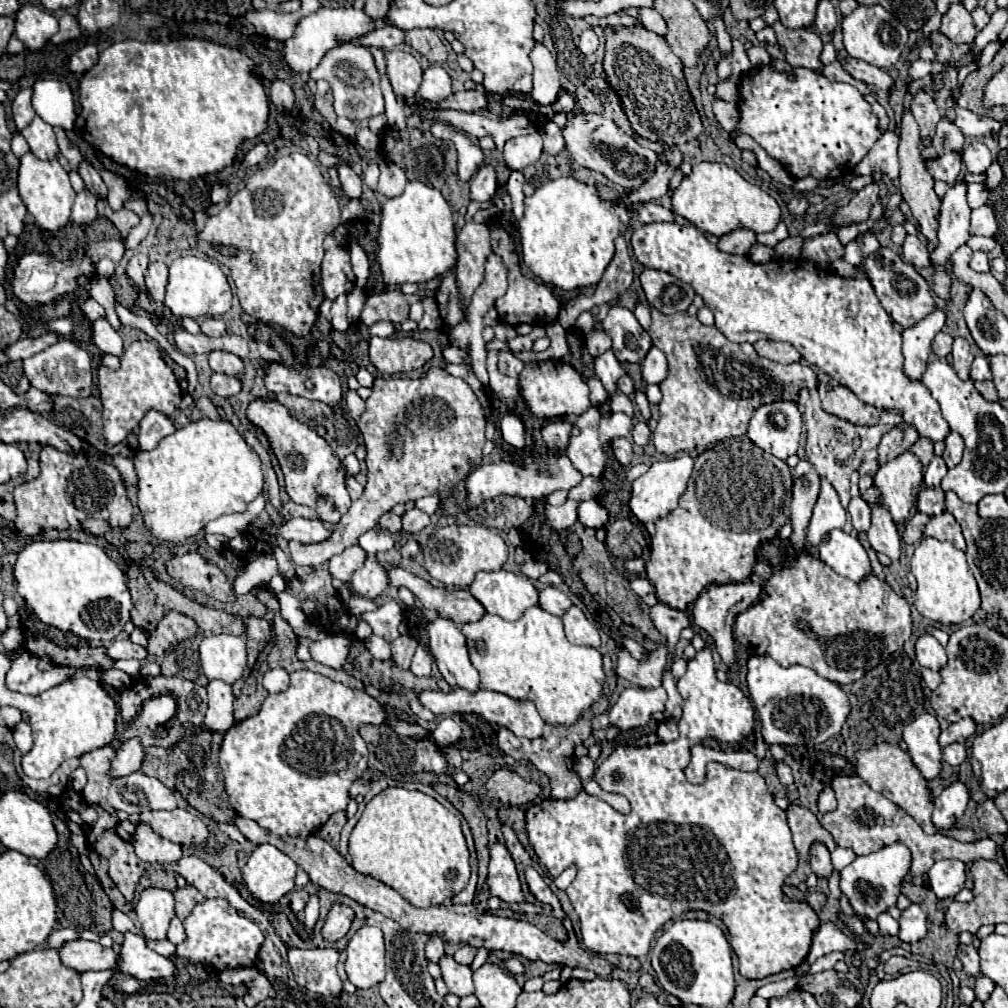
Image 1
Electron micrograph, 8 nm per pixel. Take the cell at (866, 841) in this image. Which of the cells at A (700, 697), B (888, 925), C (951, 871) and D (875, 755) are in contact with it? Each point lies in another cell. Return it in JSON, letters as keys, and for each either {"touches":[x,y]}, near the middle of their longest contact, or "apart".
{"A":"apart","B":"apart","C":{"touches":[942,859]},"D":{"touches":[908,813]}}

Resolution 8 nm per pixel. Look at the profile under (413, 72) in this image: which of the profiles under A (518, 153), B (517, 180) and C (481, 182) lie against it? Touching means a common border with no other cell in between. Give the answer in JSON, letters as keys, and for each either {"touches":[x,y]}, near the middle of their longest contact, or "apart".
{"A":"apart","B":"apart","C":"apart"}

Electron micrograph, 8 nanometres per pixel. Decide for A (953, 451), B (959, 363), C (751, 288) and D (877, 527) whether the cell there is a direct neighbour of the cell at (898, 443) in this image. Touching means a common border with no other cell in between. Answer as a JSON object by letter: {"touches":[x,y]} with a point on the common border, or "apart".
{"A":"apart","B":"apart","C":{"touches":[912,428]},"D":"apart"}

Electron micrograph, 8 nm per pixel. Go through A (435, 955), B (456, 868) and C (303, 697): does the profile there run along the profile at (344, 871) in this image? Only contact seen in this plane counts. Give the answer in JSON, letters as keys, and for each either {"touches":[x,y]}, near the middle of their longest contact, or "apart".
{"A":{"touches":[437,936]},"B":{"touches":[392,888]},"C":{"touches":[295,836]}}

